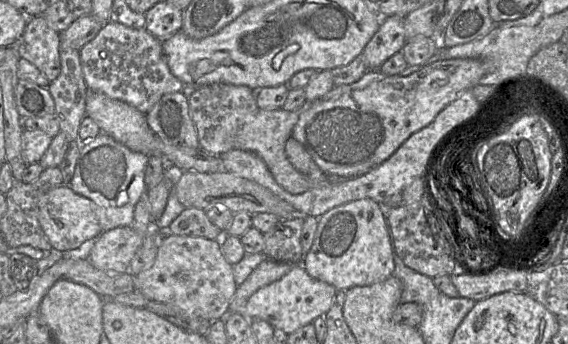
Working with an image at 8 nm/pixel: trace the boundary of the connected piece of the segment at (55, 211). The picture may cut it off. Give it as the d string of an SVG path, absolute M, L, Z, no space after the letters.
M69 184L58 185L40 198L38 219L52 248L59 251L76 249L86 241L94 241L102 232L96 215L96 205L74 192Z

